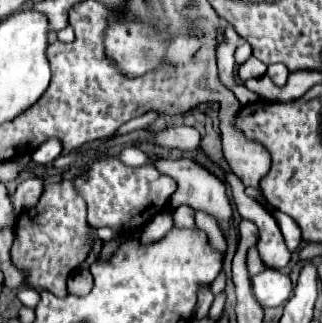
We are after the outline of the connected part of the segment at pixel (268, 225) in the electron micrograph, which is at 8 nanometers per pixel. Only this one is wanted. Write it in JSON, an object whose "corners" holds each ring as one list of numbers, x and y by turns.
{"corners":[[229,172,229,186,231,186,233,200,237,204,239,214,243,218,255,222,257,228,259,228,257,250,259,250,259,256,261,256,263,264,267,268,283,270,289,264,289,260,291,260,291,252,285,246,283,234,281,234,273,214,265,206,261,206,257,200,249,198,245,194,245,186,241,184,241,180,235,174,231,174,231,172]]}

